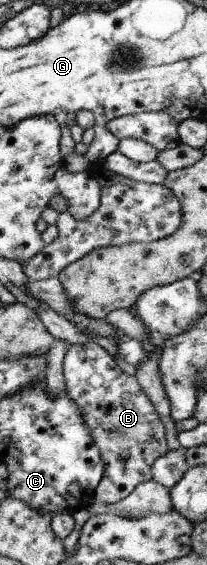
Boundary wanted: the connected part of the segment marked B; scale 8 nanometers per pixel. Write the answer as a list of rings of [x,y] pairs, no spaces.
[[[90,339],[82,346],[71,345],[62,359],[64,392],[71,403],[80,411],[81,419],[88,429],[92,444],[97,448],[104,463],[101,481],[94,491],[93,501],[100,504],[114,504],[125,499],[140,483],[151,481],[150,467],[153,462],[168,451],[165,430],[153,404],[137,385],[134,376],[127,376],[117,366],[114,358]]]

